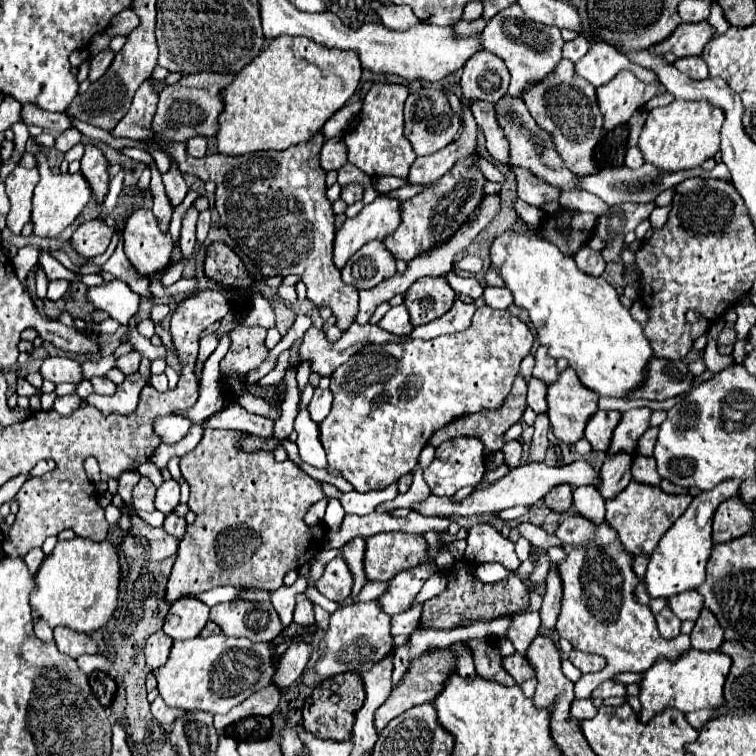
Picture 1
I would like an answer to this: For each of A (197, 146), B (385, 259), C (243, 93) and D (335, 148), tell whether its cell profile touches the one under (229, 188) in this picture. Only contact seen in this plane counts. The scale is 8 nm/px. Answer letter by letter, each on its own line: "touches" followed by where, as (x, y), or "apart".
A: touches (190, 154)
B: touches (347, 283)
C: touches (267, 149)
D: touches (320, 156)

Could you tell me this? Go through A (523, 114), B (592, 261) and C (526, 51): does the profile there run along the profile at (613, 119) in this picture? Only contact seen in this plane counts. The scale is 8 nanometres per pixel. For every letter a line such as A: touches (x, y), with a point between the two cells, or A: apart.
A: apart
B: apart
C: apart

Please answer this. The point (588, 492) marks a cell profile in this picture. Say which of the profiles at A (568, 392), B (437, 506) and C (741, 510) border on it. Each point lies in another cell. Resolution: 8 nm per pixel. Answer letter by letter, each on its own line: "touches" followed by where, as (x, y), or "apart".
A: apart
B: touches (587, 484)
C: apart

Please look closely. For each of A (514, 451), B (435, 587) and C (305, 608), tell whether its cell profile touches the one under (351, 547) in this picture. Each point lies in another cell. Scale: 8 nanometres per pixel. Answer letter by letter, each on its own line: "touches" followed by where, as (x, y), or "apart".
A: apart
B: apart
C: apart

